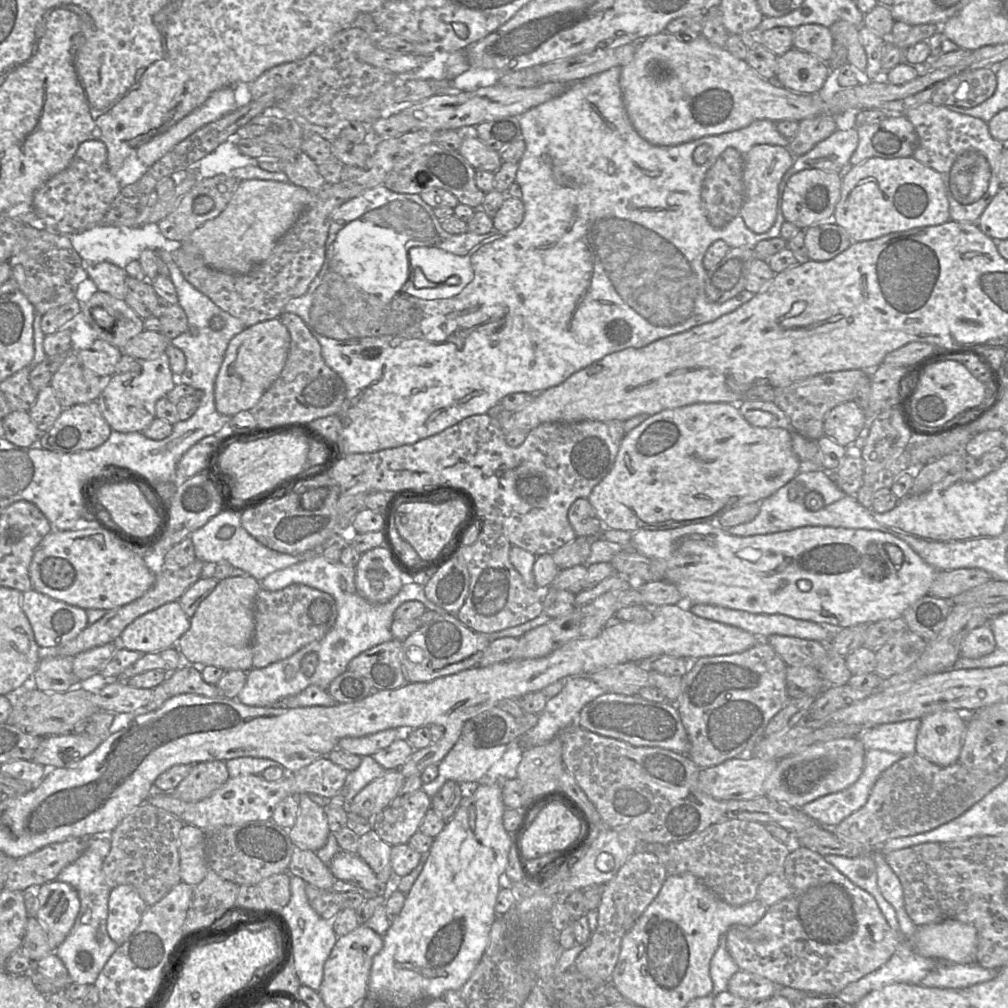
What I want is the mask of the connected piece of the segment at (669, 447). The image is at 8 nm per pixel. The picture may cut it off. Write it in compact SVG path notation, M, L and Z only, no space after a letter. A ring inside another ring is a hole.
M700 402L664 409L647 417L641 424L625 434L620 443L613 467L593 488L587 498L605 528L637 532L639 530L671 529L701 523L717 525L718 518L726 511L749 503L762 501L787 484L800 471L800 460L792 449L791 430L753 426L741 415L738 405L730 403Z

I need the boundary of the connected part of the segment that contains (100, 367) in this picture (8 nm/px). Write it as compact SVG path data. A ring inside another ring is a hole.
M97 339L89 349L77 351L82 363L99 376L112 376L123 356L121 349Z

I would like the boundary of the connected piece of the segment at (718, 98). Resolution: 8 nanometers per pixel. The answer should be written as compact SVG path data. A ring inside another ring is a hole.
M666 31L649 36L637 43L637 49L632 60L621 68L620 87L623 103L628 119L637 134L654 146L670 147L696 140L708 135L718 135L746 127L751 122L760 119L768 119L774 122L782 120L801 121L805 118L826 113L826 103L822 100L820 93L801 94L790 91L778 84L776 79L766 80L762 78L745 60L739 59L731 54L725 47L719 47L709 42L702 35L698 35L691 42L682 42L675 35Z

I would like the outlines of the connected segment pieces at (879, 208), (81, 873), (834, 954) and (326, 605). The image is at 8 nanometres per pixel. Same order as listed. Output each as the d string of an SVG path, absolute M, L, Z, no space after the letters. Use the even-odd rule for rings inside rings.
M913 156L869 158L842 174L840 198L832 220L852 240L874 240L893 232L940 225L950 220L949 201L941 175Z
M92 836L84 853L64 868L57 880L68 883L80 898L80 911L75 924L64 940L54 951L66 966L72 983L94 985L100 972L119 947L107 931L108 902L111 890L102 867L111 850L109 836Z
M794 846L790 849L784 864L784 875L793 887L793 894L768 907L763 917L753 925L732 925L726 932L726 947L740 971L746 971L772 981L778 988L791 987L807 994L818 996L836 996L848 984L858 980L864 975L875 971L886 963L894 953L900 937L886 921L883 913L878 907L875 899L866 890L861 889L851 882L844 874L828 863L822 855L816 853L804 846Z
M291 584L281 590L259 589L254 602L255 631L253 668L263 668L286 659L313 641L322 639L334 626L338 610L328 593L304 584Z

